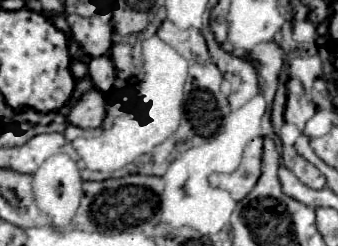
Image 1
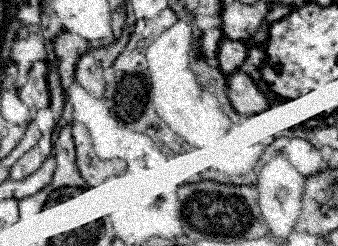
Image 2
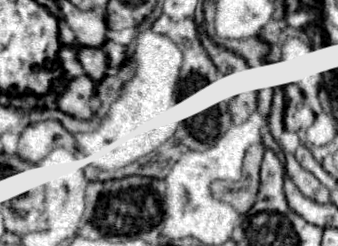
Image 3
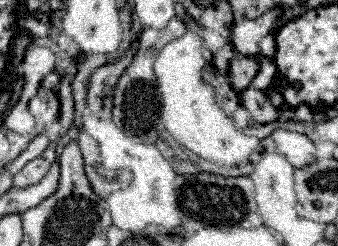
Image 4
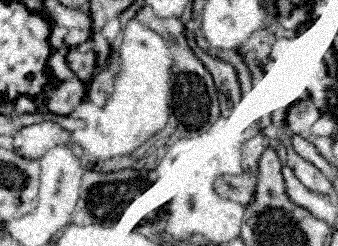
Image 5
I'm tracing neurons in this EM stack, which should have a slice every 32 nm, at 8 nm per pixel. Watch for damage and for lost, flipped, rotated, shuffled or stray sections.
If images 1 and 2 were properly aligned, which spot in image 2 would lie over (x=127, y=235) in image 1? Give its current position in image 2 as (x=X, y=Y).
(x=213, y=244)

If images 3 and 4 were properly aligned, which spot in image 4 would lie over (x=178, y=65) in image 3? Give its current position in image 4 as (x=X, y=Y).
(x=156, y=73)

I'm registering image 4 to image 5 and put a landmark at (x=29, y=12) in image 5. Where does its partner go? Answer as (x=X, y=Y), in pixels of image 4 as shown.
(x=297, y=22)

